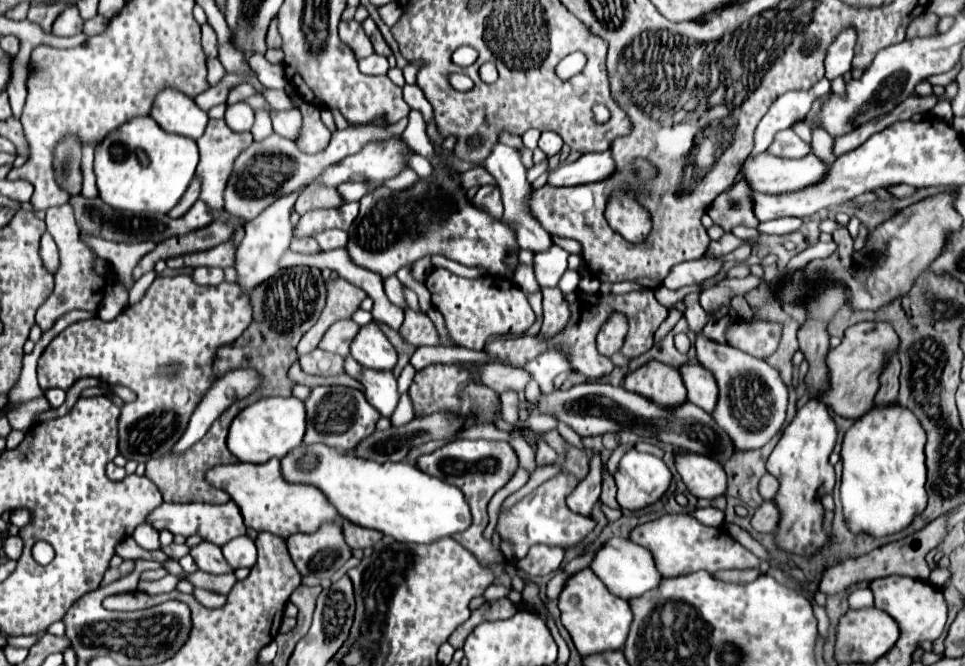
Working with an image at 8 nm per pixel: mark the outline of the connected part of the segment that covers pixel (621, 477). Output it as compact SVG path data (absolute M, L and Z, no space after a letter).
M630 449L614 473L618 503L622 509L642 509L658 501L672 481L672 473L660 457Z

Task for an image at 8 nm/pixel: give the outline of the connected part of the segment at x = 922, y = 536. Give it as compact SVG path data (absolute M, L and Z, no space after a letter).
M940 515L938 519L934 519L932 523L928 523L922 531L916 531L914 535L908 535L906 539L882 545L862 557L856 559L848 559L842 565L834 565L830 569L826 569L826 573L822 575L820 581L820 591L824 591L826 595L832 593L840 593L846 587L854 585L854 583L862 583L862 581L870 581L870 579L878 579L878 577L888 577L888 575L906 575L906 577L914 577L914 579L924 579L928 581L930 575L930 567L926 563L926 555L940 547L940 543L944 541L944 537L948 535L948 515Z

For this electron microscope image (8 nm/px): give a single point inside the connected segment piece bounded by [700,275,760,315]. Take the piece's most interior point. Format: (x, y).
(711, 298)

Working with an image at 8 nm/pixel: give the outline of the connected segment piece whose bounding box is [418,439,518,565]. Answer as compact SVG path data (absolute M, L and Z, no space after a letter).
M456 439L452 443L446 443L444 447L436 449L430 455L422 455L418 459L418 465L422 467L422 471L436 475L438 479L456 485L458 489L462 489L464 497L470 503L472 509L472 527L468 527L464 533L454 535L454 539L464 545L468 551L472 551L476 557L480 557L478 561L482 561L482 565L486 563L498 563L504 559L504 555L492 547L490 541L486 541L482 537L484 527L488 525L488 501L492 499L492 495L502 489L508 479L514 475L516 467L518 467L518 457L514 453L514 449L506 443L506 441L486 441L486 439Z

